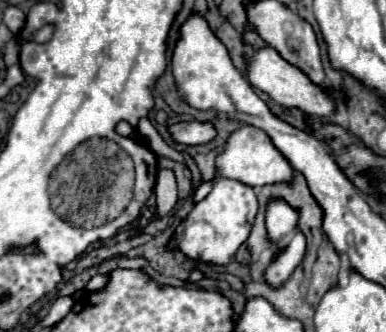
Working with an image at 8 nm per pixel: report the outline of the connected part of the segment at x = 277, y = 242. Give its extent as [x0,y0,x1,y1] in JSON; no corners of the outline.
[265,198,299,262]

